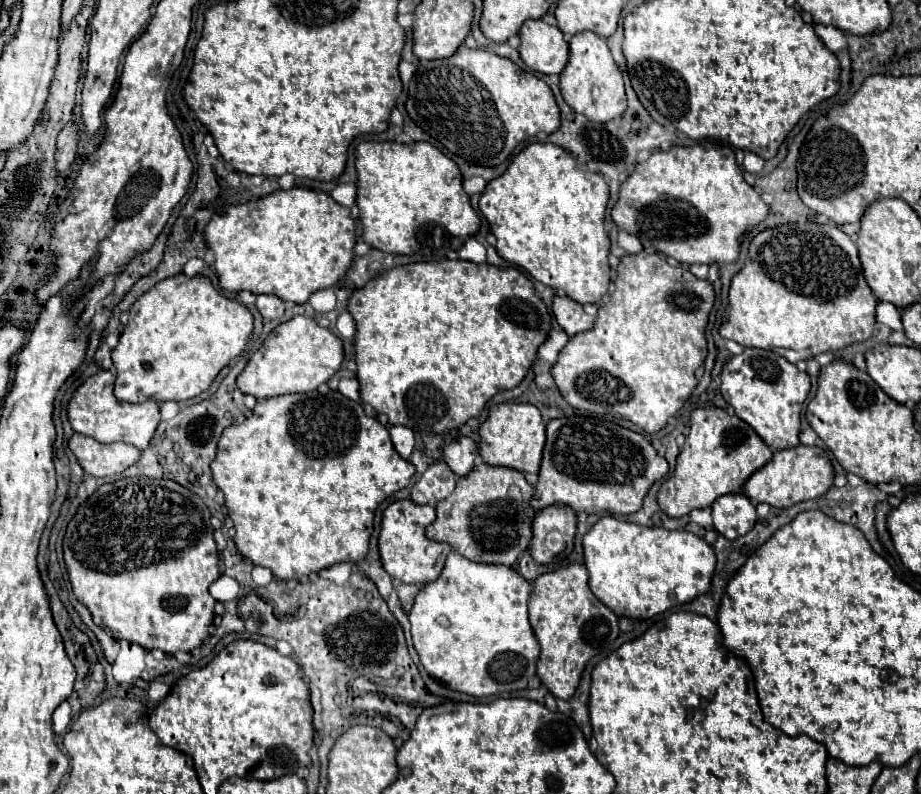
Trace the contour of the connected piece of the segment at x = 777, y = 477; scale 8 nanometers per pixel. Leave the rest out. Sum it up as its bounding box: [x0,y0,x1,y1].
[743,445,835,509]

